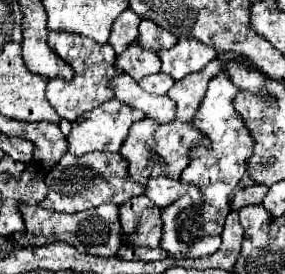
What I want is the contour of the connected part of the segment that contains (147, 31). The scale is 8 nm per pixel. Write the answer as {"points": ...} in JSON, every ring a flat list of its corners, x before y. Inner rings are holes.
{"points":[[142,19,138,43,144,49,160,51,160,49,170,49,174,43,178,43,178,37,166,33,166,29,158,29,158,25,152,25,150,19]]}

